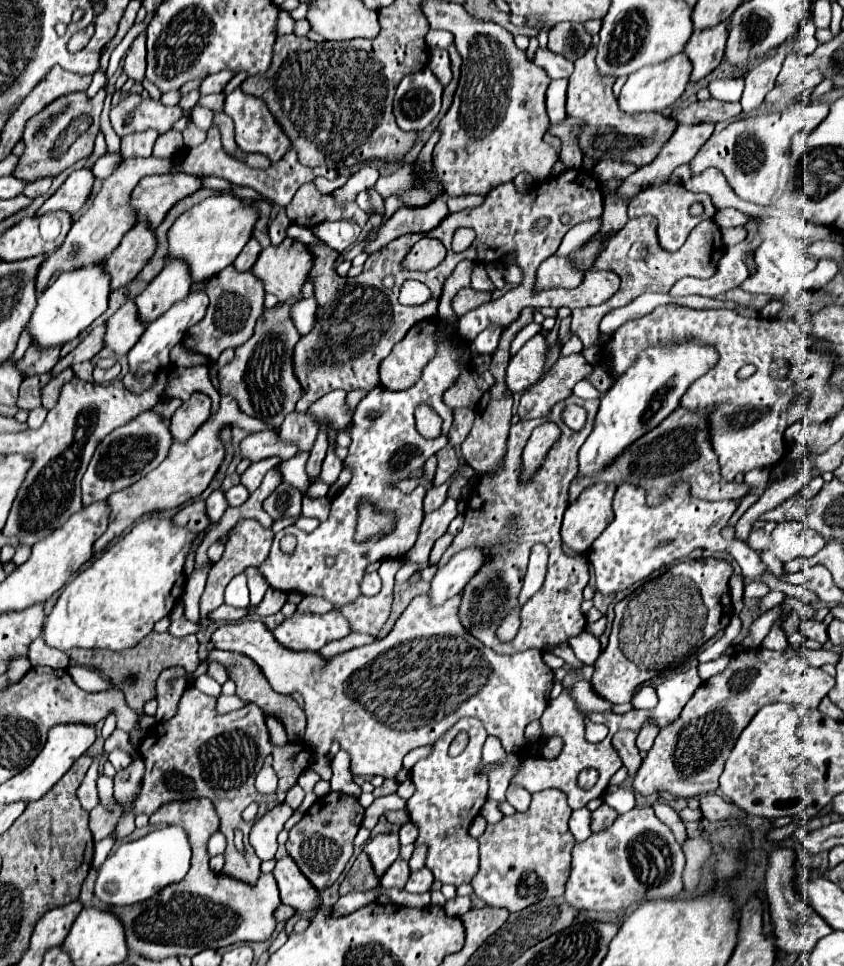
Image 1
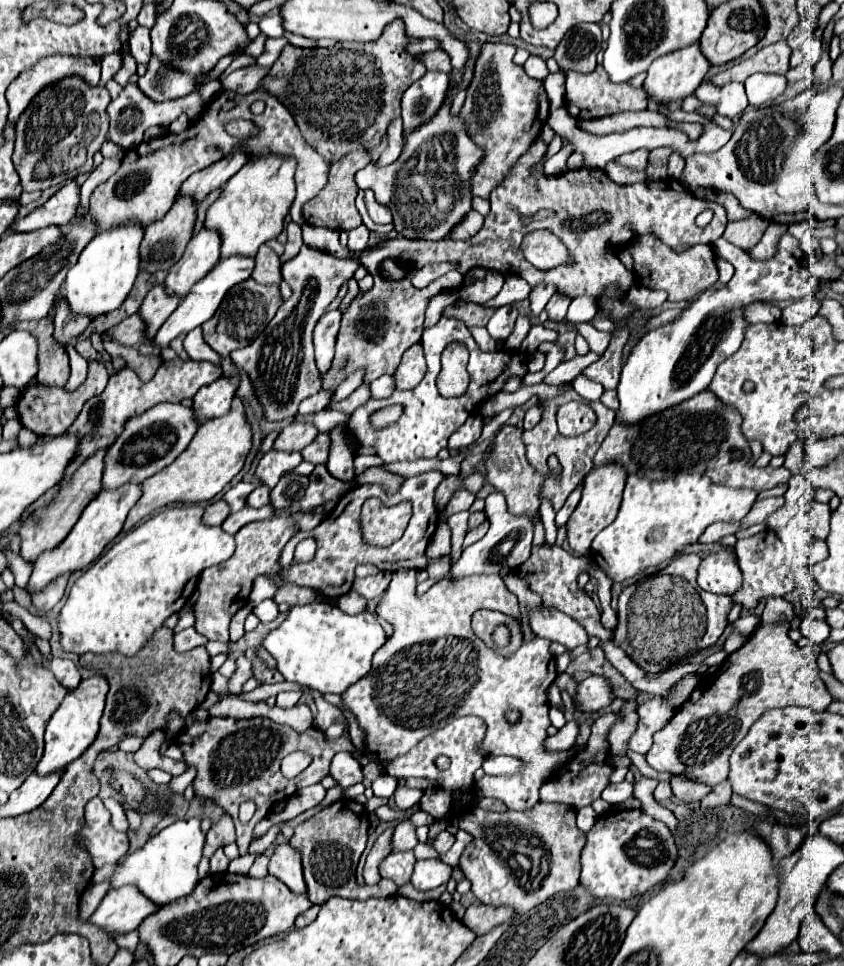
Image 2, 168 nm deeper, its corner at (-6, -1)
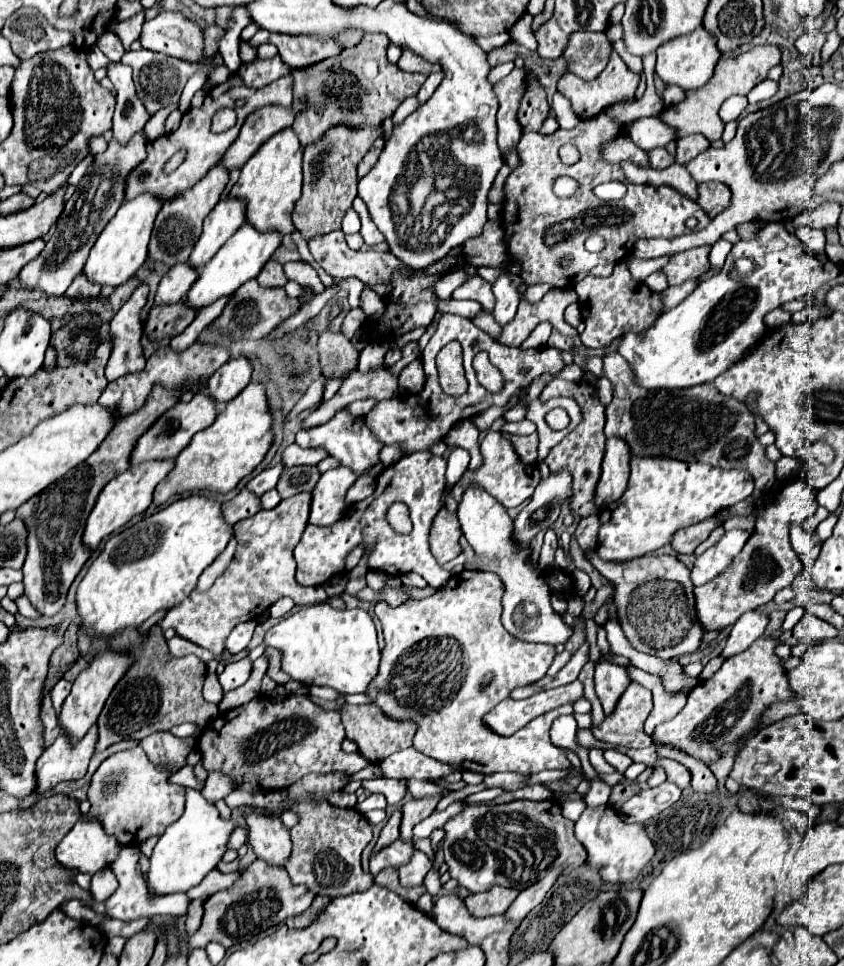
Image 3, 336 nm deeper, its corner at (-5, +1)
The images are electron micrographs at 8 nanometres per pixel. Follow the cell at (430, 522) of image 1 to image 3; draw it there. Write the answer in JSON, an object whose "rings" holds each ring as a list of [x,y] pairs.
{"rings":[[[489,430],[485,434],[485,438],[481,440],[481,454],[483,454],[483,468],[479,470],[467,470],[465,472],[465,478],[461,478],[455,488],[453,488],[453,498],[459,502],[461,500],[461,494],[463,494],[463,488],[469,484],[469,482],[475,482],[479,486],[483,486],[497,502],[501,502],[505,508],[515,508],[515,506],[521,506],[531,494],[533,490],[537,488],[539,480],[541,480],[541,474],[539,474],[539,468],[535,464],[523,464],[519,460],[519,456],[515,454],[515,448],[511,446],[511,440],[507,440],[501,432],[493,432]]]}

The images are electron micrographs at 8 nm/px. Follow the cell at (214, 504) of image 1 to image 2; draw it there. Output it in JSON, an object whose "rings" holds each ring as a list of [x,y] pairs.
{"rings":[[[238,482],[236,486],[232,486],[226,494],[224,500],[230,506],[230,512],[238,512],[240,508],[244,508],[246,504],[246,496],[256,488],[256,484],[246,484],[246,482]]]}

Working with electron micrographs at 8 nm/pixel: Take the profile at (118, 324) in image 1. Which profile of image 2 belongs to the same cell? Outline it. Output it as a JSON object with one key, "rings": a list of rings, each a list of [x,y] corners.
{"rings":[[[154,286],[146,298],[142,300],[142,306],[138,310],[144,326],[146,326],[146,338],[152,338],[158,328],[164,324],[164,320],[178,308],[180,298],[166,294],[164,286]]]}

